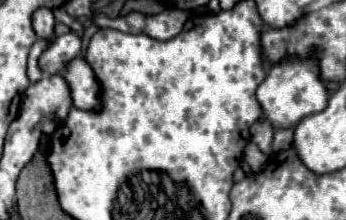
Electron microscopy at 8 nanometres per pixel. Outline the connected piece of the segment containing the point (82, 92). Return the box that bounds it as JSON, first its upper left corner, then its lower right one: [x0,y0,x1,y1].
[62,57,100,111]

